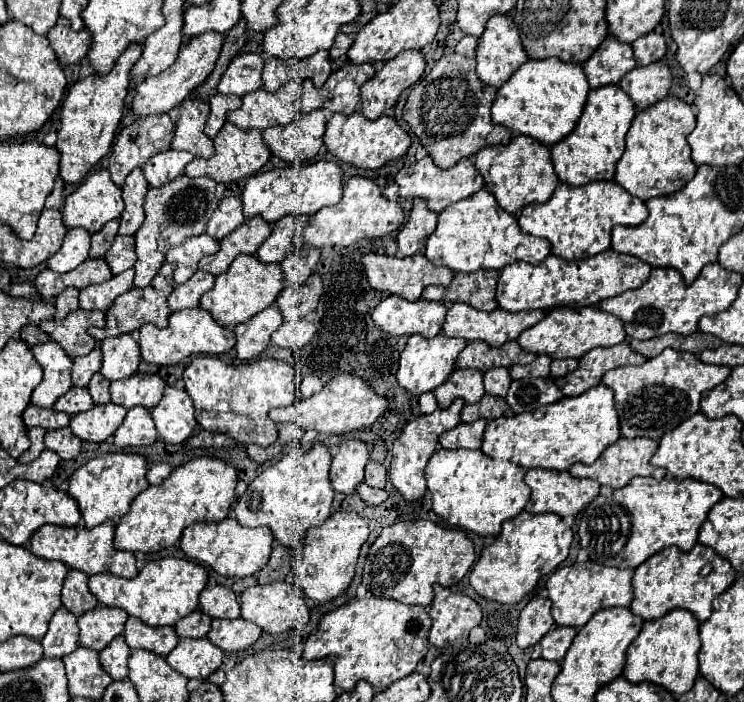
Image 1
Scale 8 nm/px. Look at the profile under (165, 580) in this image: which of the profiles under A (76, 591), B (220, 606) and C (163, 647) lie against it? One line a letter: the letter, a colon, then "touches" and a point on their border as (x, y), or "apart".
A: touches (90, 590)
B: touches (198, 596)
C: touches (148, 625)

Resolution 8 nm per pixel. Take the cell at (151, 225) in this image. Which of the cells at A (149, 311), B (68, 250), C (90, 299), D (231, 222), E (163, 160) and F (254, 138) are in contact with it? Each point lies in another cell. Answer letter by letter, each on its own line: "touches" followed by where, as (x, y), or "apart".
A: touches (151, 280)
B: apart
C: touches (133, 276)
D: touches (211, 216)
E: touches (167, 182)
F: touches (201, 176)

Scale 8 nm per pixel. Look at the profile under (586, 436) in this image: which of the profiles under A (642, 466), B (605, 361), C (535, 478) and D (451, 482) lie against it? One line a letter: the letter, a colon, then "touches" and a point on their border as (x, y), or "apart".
A: touches (598, 455)
B: touches (583, 392)
C: touches (546, 469)
D: touches (500, 460)

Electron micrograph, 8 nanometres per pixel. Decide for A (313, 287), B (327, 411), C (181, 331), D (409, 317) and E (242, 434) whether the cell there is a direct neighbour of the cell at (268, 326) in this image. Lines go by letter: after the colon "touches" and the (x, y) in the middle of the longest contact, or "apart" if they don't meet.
A: touches (279, 311)
B: apart
C: touches (235, 339)
D: apart
E: touches (251, 360)

